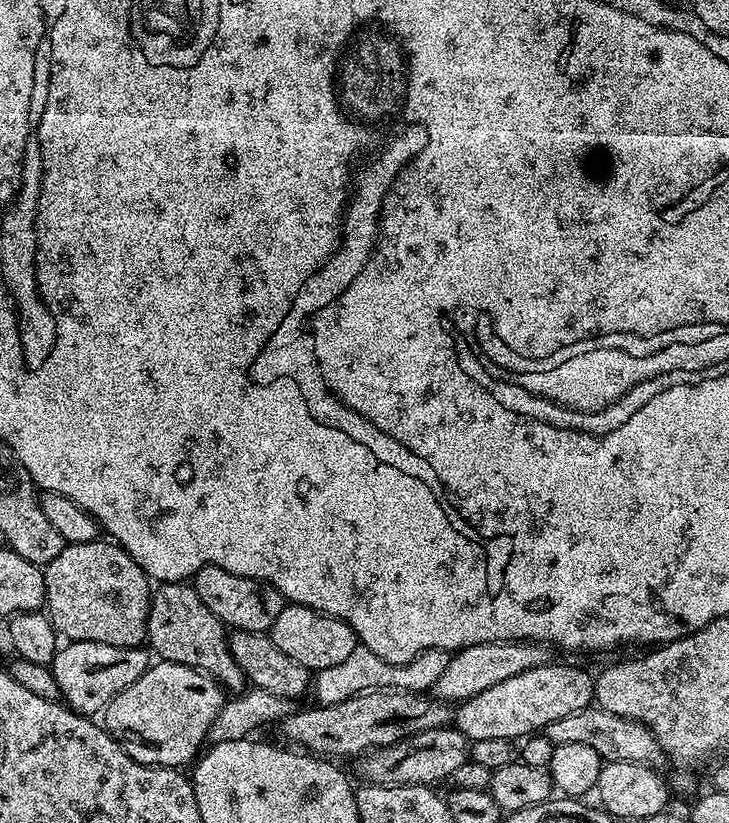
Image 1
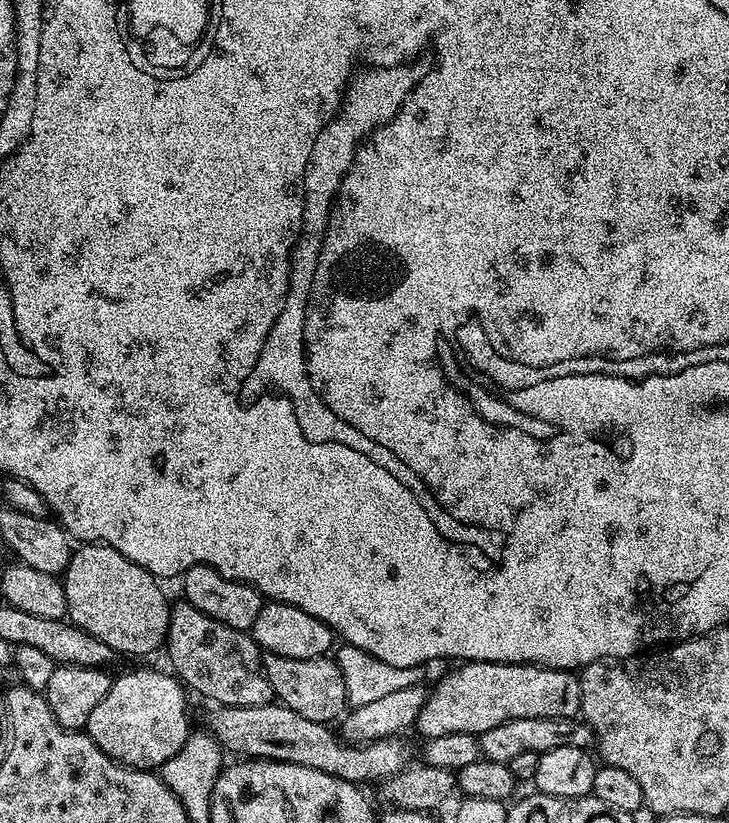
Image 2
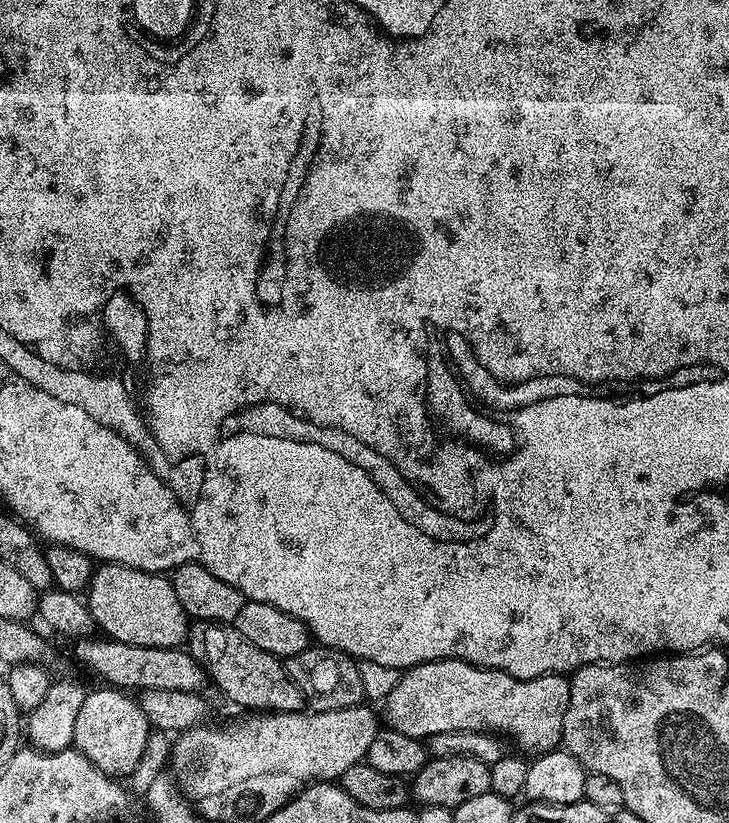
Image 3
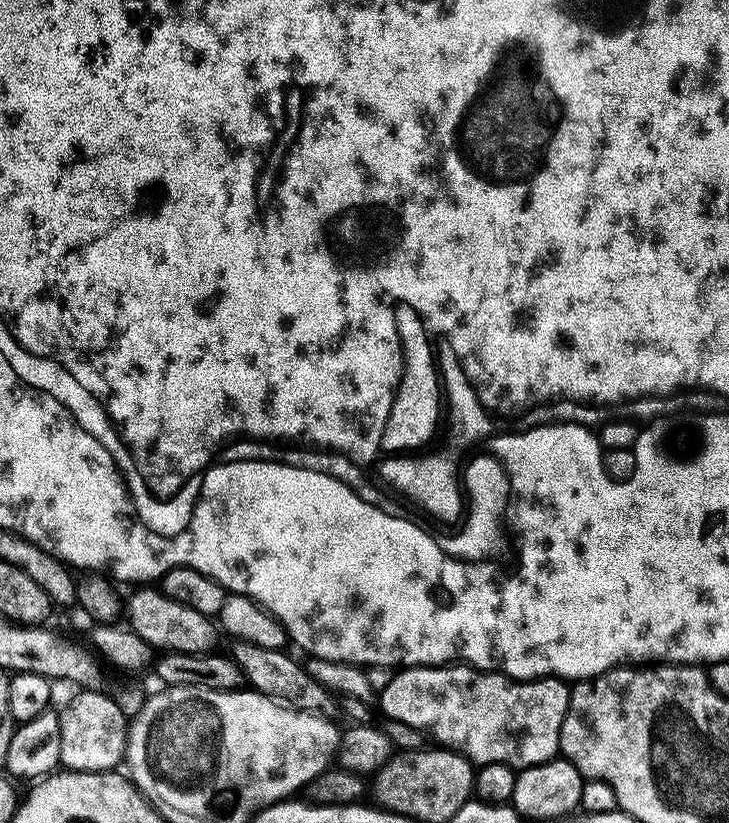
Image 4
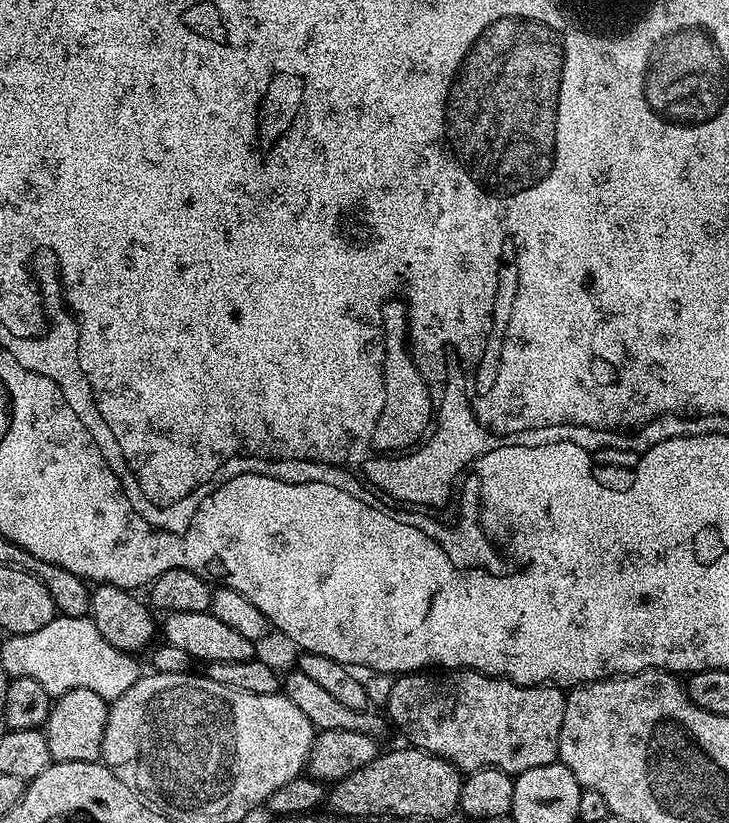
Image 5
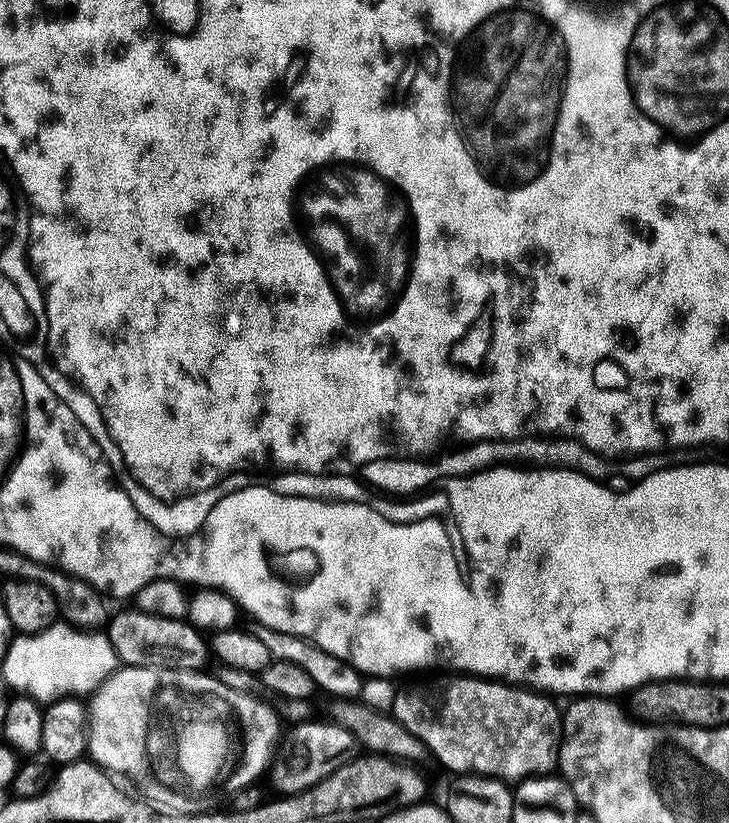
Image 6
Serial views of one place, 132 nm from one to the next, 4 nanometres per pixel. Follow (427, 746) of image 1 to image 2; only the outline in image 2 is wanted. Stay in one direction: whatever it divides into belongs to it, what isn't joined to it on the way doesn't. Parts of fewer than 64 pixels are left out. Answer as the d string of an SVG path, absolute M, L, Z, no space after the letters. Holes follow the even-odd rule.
M279 702L262 706L216 706L211 710L207 731L216 737L225 753L237 752L235 755L240 758L310 766L357 786L398 774L414 760L407 735L387 736L370 744L353 744L337 735L329 725L310 722L310 718L294 714L294 710Z

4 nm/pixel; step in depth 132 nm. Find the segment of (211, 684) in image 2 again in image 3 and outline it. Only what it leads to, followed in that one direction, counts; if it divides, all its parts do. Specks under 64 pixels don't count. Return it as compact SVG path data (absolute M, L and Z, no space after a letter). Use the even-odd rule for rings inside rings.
M209 623L201 636L193 635L190 651L202 657L207 675L216 688L228 700L242 704L246 710L271 710L273 712L299 712L305 707L306 697L300 687L288 677L285 665L277 657L258 650L245 636L232 626ZM204 652L204 656L202 655Z

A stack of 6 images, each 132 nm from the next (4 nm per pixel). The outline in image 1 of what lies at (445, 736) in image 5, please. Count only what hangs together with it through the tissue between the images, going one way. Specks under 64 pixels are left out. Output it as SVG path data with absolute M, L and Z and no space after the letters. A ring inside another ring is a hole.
M543 664L537 668L526 670L522 674L514 674L514 678L506 678L506 682L498 682L498 686L490 686L490 690L482 690L470 699L463 701L460 708L454 712L454 727L457 728L469 741L482 738L506 738L516 742L525 736L531 736L544 730L548 723L555 719L566 718L575 712L589 707L596 694L593 673L583 672L572 664Z

